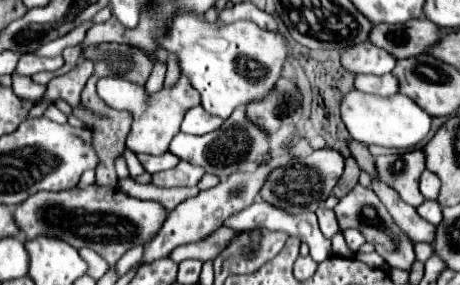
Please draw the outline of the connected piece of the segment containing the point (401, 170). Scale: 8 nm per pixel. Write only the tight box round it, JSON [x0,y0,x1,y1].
[376,150,426,206]

